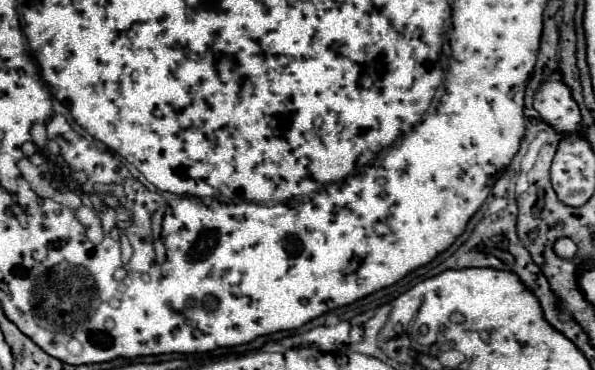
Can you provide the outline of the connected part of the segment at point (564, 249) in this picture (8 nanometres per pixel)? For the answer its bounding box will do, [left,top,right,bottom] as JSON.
[553,237,577,259]

